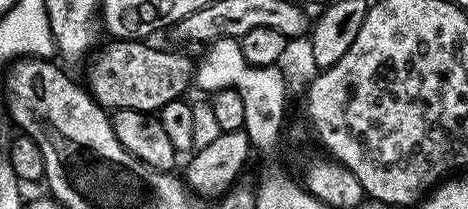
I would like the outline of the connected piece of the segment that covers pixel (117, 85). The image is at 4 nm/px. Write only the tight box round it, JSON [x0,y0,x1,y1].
[86,40,194,114]

